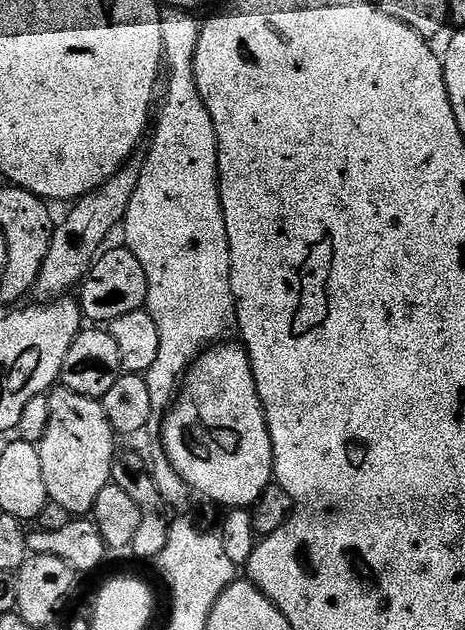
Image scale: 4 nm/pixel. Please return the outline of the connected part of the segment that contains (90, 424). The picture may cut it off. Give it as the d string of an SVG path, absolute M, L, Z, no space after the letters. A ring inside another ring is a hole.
M55 388L49 391L48 397L50 400L48 428L44 432L42 441L37 443L40 452L40 468L44 472L46 497L49 501L60 504L60 508L66 509L72 516L86 516L93 511L96 496L100 496L100 492L104 492L104 488L111 485L116 435L99 399L80 396L65 388Z

